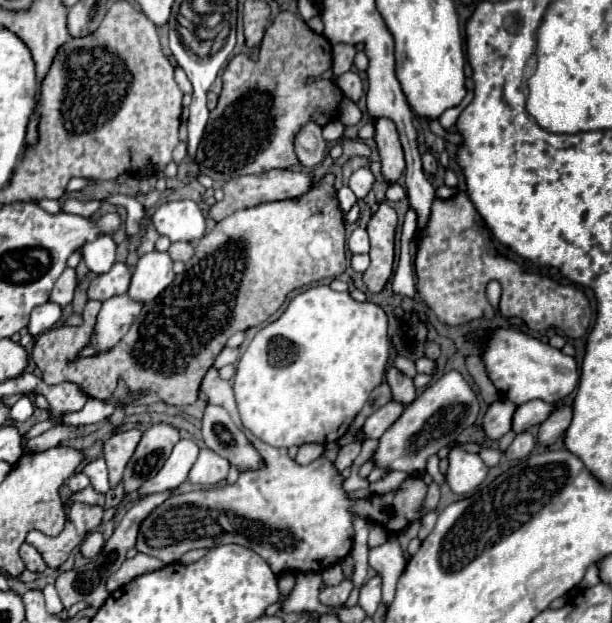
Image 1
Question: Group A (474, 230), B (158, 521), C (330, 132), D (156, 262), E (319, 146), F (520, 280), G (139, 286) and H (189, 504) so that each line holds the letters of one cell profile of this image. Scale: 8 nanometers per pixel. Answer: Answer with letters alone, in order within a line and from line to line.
A F
B H
C
D G
E

